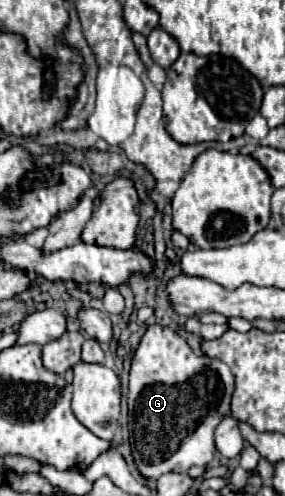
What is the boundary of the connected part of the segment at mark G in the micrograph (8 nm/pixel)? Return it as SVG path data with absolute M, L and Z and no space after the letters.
M151 325L133 355L129 377L129 443L139 473L147 479L157 479L169 471L187 473L193 465L205 467L215 455L213 429L219 425L221 417L231 413L229 403L233 389L233 373L221 359L197 355L191 351L187 341L169 327Z

